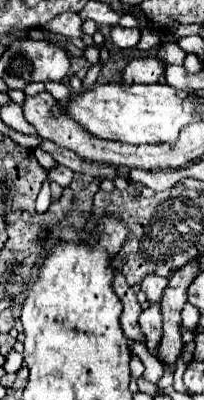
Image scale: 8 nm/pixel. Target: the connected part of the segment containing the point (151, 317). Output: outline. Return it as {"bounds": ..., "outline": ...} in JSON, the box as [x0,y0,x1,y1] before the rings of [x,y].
{"bounds":[140,303,162,351],"outline":[[[152,303],[140,315],[140,329],[146,335],[148,351],[154,351],[162,339],[162,319],[160,319],[160,305]]]}

